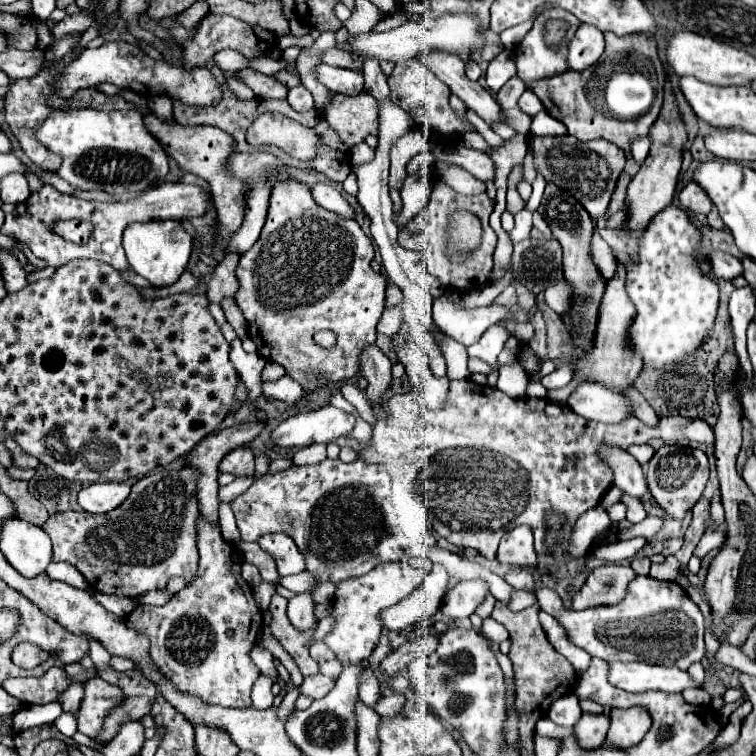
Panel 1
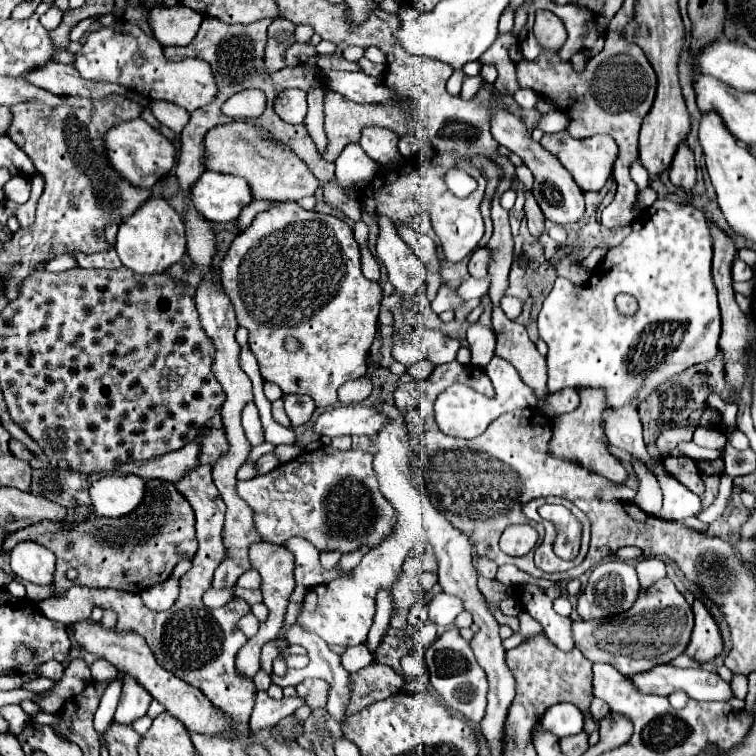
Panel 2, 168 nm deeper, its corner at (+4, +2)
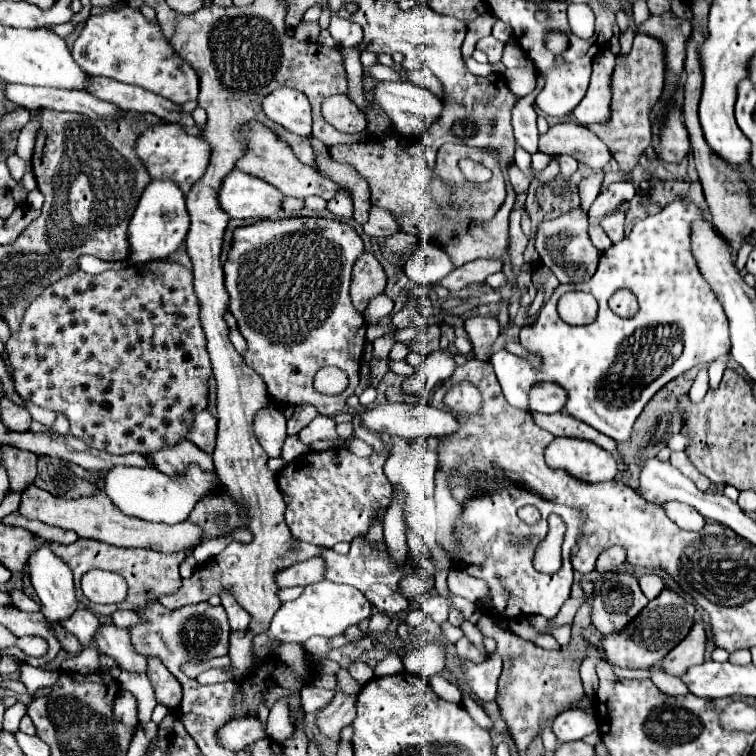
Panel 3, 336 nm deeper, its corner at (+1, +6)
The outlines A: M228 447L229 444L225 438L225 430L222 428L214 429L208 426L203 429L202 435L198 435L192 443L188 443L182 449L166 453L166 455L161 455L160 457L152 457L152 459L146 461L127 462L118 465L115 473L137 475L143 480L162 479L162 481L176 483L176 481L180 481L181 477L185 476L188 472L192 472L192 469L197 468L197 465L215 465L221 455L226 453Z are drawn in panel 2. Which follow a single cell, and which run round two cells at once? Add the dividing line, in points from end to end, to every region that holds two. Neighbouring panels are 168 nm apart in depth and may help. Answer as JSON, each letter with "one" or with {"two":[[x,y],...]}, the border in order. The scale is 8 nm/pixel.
{"A":{"two":[[202,435],[197,454],[200,463]]}}

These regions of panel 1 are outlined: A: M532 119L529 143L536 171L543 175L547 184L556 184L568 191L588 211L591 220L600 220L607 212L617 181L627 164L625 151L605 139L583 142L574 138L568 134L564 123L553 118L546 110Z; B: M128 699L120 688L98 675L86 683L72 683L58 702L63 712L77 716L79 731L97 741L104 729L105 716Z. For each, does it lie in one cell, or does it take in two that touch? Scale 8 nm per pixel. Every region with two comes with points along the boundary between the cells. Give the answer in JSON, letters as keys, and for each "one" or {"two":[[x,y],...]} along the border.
{"A":{"two":[[567,134],[548,135],[530,135]]},"B":{"two":[[84,683],[83,695],[78,704],[77,715]]}}

